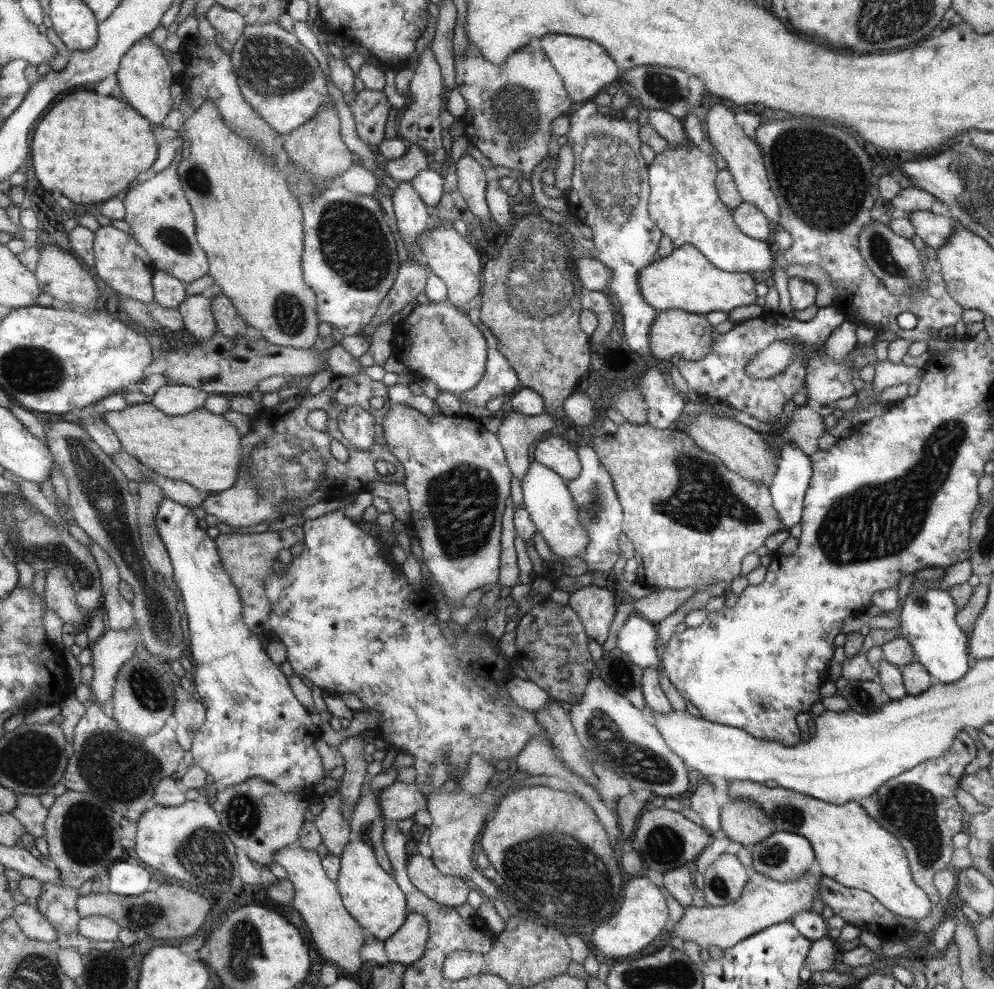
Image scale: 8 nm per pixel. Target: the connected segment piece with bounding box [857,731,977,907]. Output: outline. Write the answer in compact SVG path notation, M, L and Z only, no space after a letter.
M964 731L958 732L950 750L943 755L886 780L873 794L857 801L887 832L897 837L905 850L913 881L926 893L931 907L939 902L933 874L949 869L949 860L954 854L953 836L961 833L961 824L965 824L961 822L963 810L955 801L953 790L959 788L963 768L974 759L975 752L973 740Z

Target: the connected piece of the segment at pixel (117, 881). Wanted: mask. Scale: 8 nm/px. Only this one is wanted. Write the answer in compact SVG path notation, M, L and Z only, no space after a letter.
M119 860L108 871L109 890L121 896L139 896L147 890L149 874L137 864Z

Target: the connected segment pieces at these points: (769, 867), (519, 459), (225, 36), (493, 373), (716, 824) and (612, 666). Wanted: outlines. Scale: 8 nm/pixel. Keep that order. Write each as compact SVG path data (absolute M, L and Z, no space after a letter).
M776 830L774 834L749 847L752 868L773 880L790 881L815 868L809 841L798 834Z
M511 410L501 418L495 436L502 441L506 452L506 463L510 471L521 480L529 468L529 448L531 444L545 435L547 430L555 428L556 420L543 412L538 415L526 415Z
M216 4L205 14L210 26L215 29L214 42L223 49L223 53L230 55L231 47L241 35L244 26L243 17L231 10L225 10Z
M471 310L467 313L473 324L482 332L489 349L486 355L485 373L478 384L471 390L459 396L459 403L469 403L469 406L484 407L484 404L497 395L509 395L513 386L517 386L517 377L510 362L499 352L498 340L480 324L480 311Z
M705 777L698 780L695 792L689 796L689 806L701 819L701 824L714 835L720 834L720 806L713 799L713 787Z
M616 647L602 656L595 673L635 708L641 710L645 706L641 690L642 668L632 664Z

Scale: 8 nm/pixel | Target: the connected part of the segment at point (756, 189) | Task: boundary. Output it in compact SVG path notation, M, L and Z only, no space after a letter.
M715 104L709 106L705 123L709 139L709 141L706 141L706 144L725 161L726 169L731 173L737 193L740 194L742 202L756 206L763 213L763 216L765 216L768 222L779 226L779 205L769 187L760 148L757 148L757 144L751 142L751 140L741 132L741 128L739 128L739 126L735 124L735 120L733 120L733 112L727 110L725 106L719 106L719 104L717 104L717 106L715 106Z

